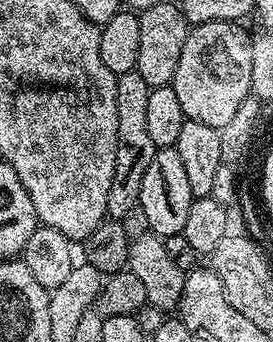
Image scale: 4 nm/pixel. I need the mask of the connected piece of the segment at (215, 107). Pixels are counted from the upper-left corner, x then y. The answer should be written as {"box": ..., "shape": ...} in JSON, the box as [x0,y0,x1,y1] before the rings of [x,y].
{"box":[172,19,251,129],"shape":[[[217,19],[191,26],[172,84],[186,118],[220,129],[228,125],[228,121],[232,121],[236,109],[240,109],[242,102],[251,95],[251,32],[247,28],[245,31],[242,26],[241,22],[229,19]]]}

